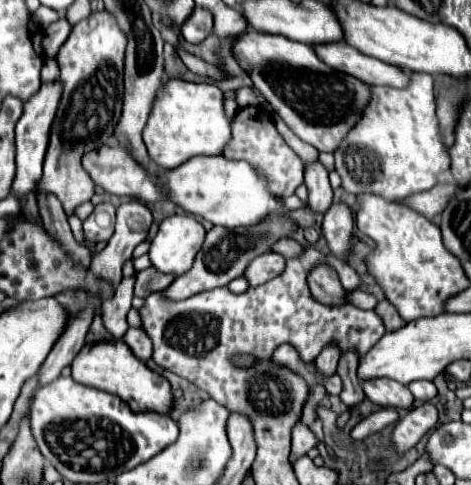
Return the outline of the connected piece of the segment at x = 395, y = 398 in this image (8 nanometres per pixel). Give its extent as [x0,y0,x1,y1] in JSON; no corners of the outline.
[362,379,414,409]

